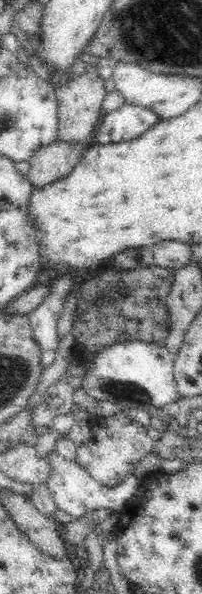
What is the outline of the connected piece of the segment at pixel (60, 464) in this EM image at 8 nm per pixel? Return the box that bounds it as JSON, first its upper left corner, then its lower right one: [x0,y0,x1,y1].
[46,451,141,520]

